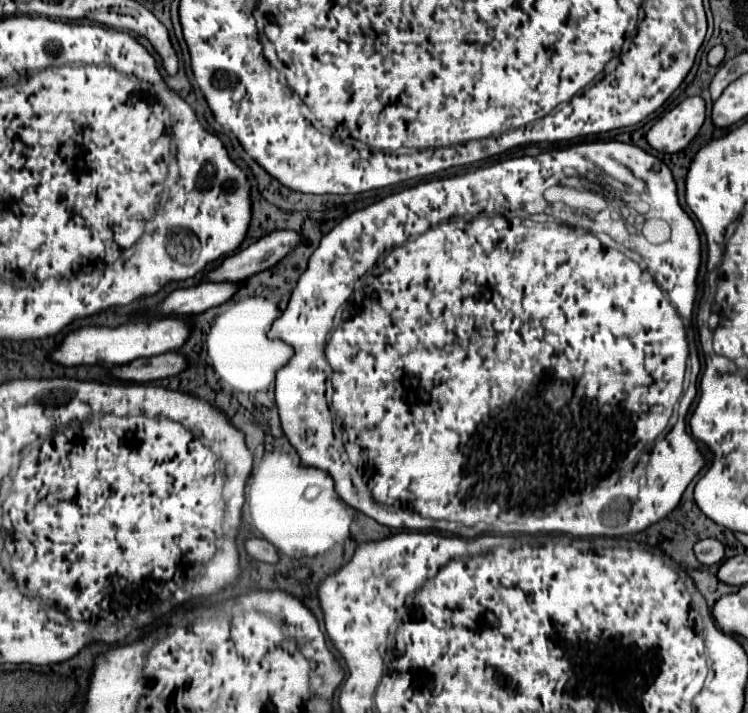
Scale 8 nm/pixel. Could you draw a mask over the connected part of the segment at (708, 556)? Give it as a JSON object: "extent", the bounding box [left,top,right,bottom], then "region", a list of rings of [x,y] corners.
{"extent":[694,539,724,565],"region":[[[702,539],[694,545],[694,553],[700,563],[716,565],[724,559],[724,545],[716,539]]]}

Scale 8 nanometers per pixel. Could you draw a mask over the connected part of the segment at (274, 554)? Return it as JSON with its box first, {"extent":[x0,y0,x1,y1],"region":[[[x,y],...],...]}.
{"extent":[246,539,278,563],"region":[[[248,539],[246,541],[246,551],[264,563],[278,563],[278,551],[276,547],[272,547],[272,543],[264,541],[264,539]]]}

